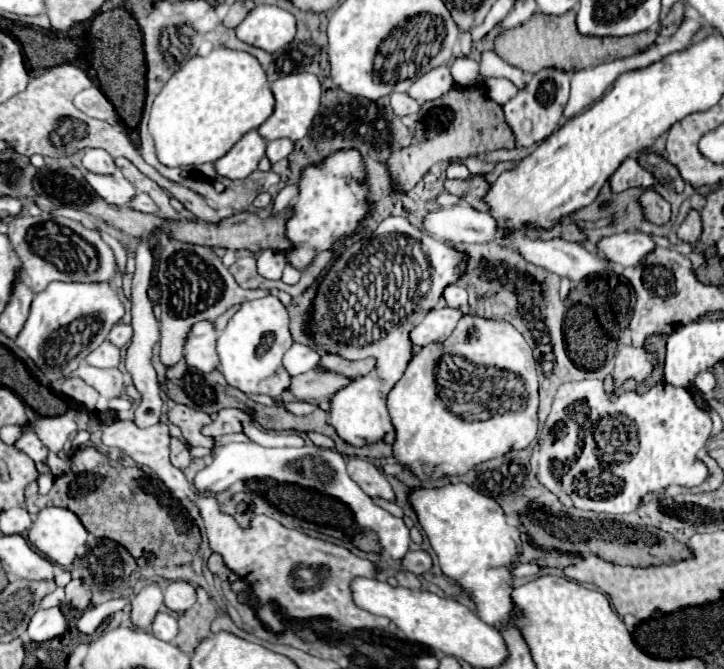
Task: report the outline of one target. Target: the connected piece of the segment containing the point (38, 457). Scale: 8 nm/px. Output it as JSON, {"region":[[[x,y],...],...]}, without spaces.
{"region":[[[26,428],[24,436],[16,442],[16,446],[20,450],[24,450],[34,462],[46,462],[48,460],[48,448],[38,440],[38,436],[30,428]]]}

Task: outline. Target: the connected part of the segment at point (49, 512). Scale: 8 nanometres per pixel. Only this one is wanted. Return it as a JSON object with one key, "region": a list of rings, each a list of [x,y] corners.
{"region":[[[68,508],[40,510],[34,526],[28,532],[30,544],[60,566],[70,566],[74,562],[78,548],[86,544],[86,538],[88,530]]]}

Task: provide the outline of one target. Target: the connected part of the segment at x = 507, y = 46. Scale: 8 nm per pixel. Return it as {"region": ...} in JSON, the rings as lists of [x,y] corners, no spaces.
{"region":[[[572,10],[566,12],[564,16],[534,14],[532,20],[520,24],[518,28],[510,28],[510,30],[502,32],[494,42],[494,50],[504,62],[520,68],[522,72],[536,74],[536,72],[540,72],[540,68],[560,68],[564,72],[570,72],[570,70],[592,68],[592,66],[612,62],[612,60],[618,60],[618,58],[634,56],[640,50],[650,48],[654,44],[656,36],[658,36],[658,28],[654,26],[646,32],[636,34],[636,36],[590,38],[590,36],[582,36],[576,30],[574,18],[576,18],[576,14]]]}

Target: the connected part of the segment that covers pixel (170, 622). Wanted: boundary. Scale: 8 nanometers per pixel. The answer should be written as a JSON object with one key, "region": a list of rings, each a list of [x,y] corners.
{"region":[[[158,612],[158,616],[152,622],[152,632],[156,638],[170,642],[178,634],[178,620],[168,612]]]}

